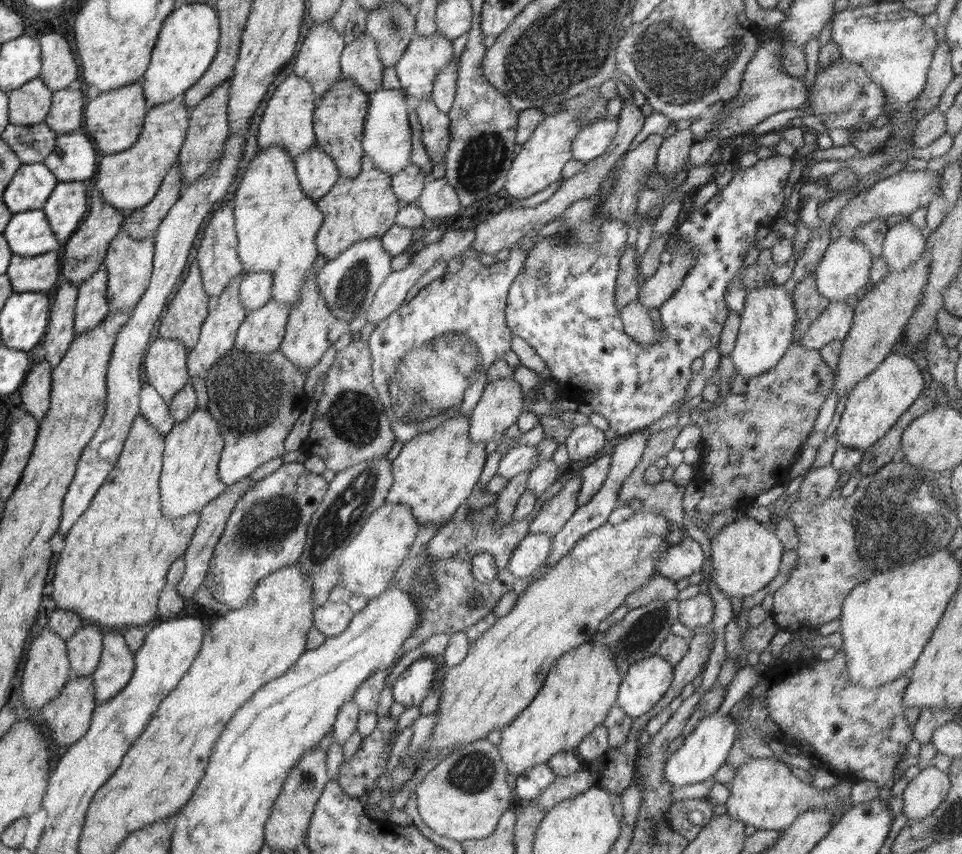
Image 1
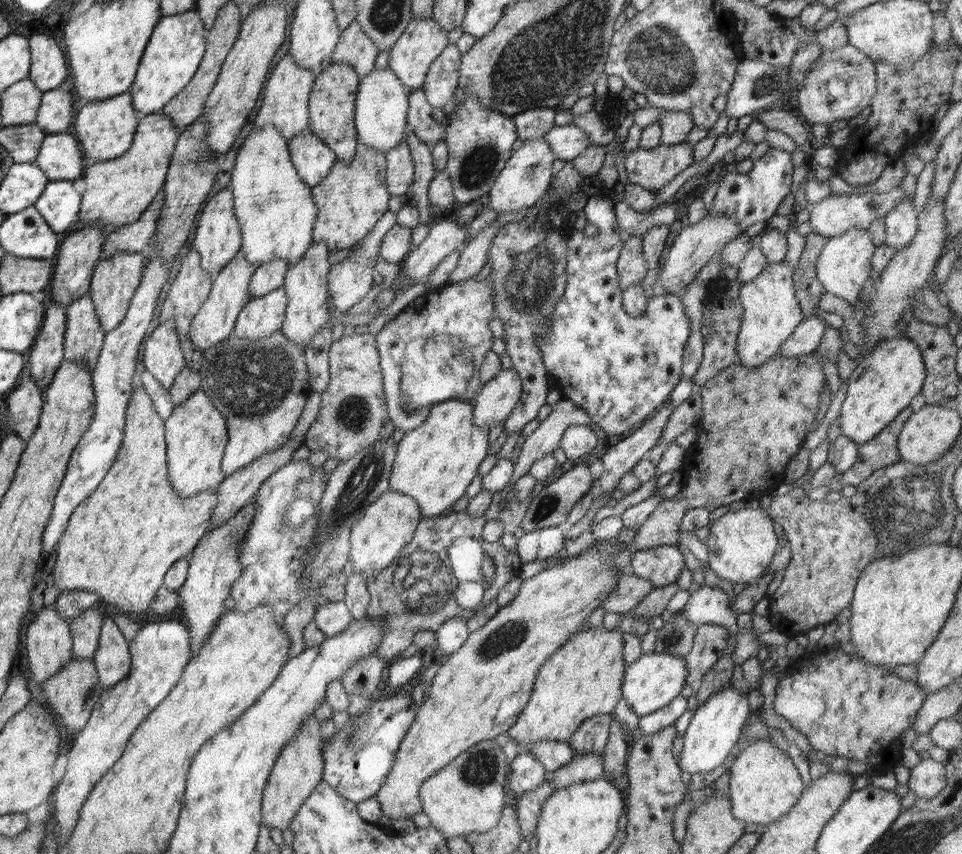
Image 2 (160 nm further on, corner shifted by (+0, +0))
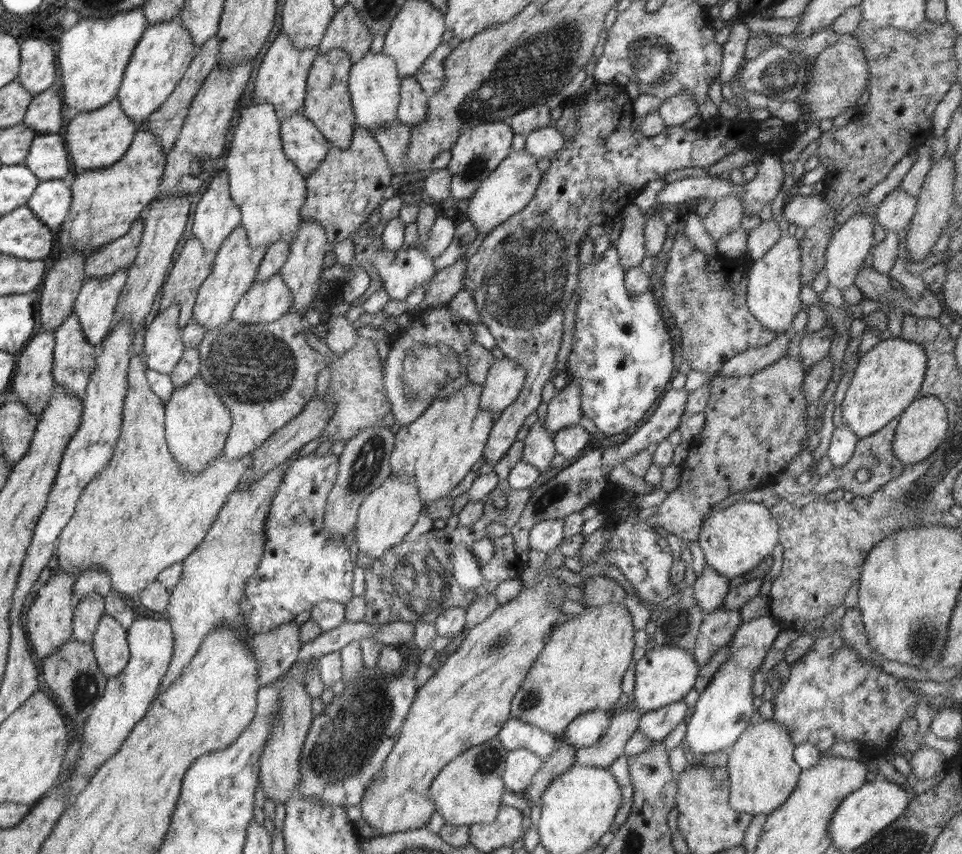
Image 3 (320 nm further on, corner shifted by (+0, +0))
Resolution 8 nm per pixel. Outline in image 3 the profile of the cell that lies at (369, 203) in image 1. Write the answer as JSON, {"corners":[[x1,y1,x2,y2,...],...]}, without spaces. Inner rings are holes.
{"corners":[[355,125,351,145,347,149,331,146,322,164,306,177,306,201,300,207,300,216,304,221,321,224,330,244,342,242,364,225,372,210,381,204,386,186,395,184,393,176,387,156,372,132]]}

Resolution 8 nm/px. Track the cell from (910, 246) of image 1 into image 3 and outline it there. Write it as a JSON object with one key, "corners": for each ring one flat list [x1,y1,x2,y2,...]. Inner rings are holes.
{"corners":[[900,187,895,188,879,203,874,220,877,220,887,232,900,233,910,224,916,212,916,205,917,197,910,196]]}

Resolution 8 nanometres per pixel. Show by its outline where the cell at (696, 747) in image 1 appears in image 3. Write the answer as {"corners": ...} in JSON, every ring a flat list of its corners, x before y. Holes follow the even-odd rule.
{"corners":[[770,615,753,618,740,623,730,640,732,654,717,668,716,674,701,692,695,705,694,713,687,724,686,742,693,754,710,754,710,752,728,752,738,740,742,731,750,725,754,714,753,676,762,666,762,661,781,632,781,625]]}

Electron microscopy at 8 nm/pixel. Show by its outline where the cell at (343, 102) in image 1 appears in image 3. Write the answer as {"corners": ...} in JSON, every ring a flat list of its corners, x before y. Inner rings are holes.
{"corners":[[342,49,317,53,308,69,305,99,302,113,330,142,332,147,347,149,351,145,356,115,348,88,349,70,352,66,350,55]]}

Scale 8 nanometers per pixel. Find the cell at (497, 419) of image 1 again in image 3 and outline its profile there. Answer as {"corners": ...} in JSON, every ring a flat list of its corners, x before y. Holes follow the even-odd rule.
{"corners":[[506,357,495,359,482,386,480,410,490,414,506,410,520,395,525,383,526,374,520,364]]}

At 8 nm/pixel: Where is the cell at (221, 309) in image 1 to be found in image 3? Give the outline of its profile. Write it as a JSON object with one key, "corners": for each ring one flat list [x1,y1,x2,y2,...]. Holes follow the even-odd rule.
{"corners":[[240,223,221,244,212,263,207,279,200,285,193,308,193,318,210,329,218,328,232,319,232,313,240,297,257,280,257,272,265,255,264,248,251,247,246,229]]}

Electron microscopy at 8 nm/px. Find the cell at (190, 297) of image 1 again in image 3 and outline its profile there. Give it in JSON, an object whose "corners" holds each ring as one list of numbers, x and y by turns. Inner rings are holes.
{"corners":[[191,236,179,258,176,260,168,278,162,287,160,312,169,304,178,303,179,328,182,332,186,324,193,318,193,308,200,285,207,279,212,263,208,260,204,247,194,236]]}

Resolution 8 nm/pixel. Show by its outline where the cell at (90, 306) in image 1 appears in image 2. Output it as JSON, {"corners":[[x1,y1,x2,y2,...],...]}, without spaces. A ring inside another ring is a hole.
{"corners":[[89,292,75,300,66,311,63,360,96,366,106,332,102,330]]}

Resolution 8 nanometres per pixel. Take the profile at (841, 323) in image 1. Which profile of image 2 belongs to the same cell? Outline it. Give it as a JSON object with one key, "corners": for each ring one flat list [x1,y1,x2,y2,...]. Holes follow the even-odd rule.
{"corners":[[812,314,794,329,794,332,779,346,776,356,810,355,819,346,820,338,828,324]]}

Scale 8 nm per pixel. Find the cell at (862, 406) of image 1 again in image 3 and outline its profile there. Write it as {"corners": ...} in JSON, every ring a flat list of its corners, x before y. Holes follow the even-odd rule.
{"corners":[[890,336,859,357,855,370,841,406,844,424,861,439,872,436,893,419,899,418,920,396,927,370,927,356,919,344]]}

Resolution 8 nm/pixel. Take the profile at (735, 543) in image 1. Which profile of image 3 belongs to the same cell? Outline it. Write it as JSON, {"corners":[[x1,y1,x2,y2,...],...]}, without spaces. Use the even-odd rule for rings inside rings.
{"corners":[[740,500,712,514,697,531,705,560,719,575,728,580,747,573,772,554,779,543,779,527,770,510,762,503]]}

